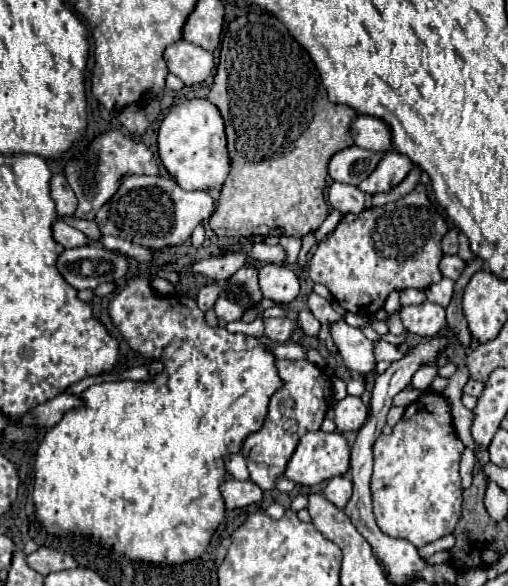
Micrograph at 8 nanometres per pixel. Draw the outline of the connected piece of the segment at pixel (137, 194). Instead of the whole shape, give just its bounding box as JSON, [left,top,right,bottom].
[94,175,214,249]

